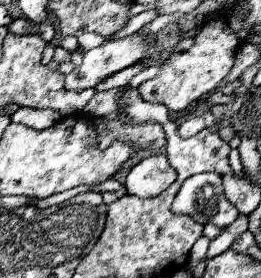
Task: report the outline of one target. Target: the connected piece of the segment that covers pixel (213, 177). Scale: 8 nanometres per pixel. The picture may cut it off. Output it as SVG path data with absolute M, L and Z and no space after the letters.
M215 172L195 174L187 178L175 196L173 212L189 214L201 224L211 222L215 226L229 226L239 214L223 194L221 176Z

